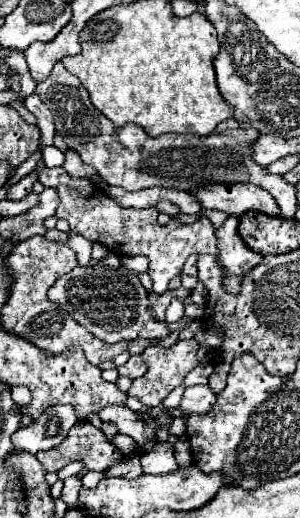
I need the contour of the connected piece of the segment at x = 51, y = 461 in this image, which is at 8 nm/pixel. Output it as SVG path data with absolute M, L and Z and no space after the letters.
M87 420L77 422L61 446L55 446L47 452L35 454L37 460L45 466L47 472L59 472L69 462L83 462L87 470L105 472L109 466L121 462L121 452L103 438L101 430L91 426Z

